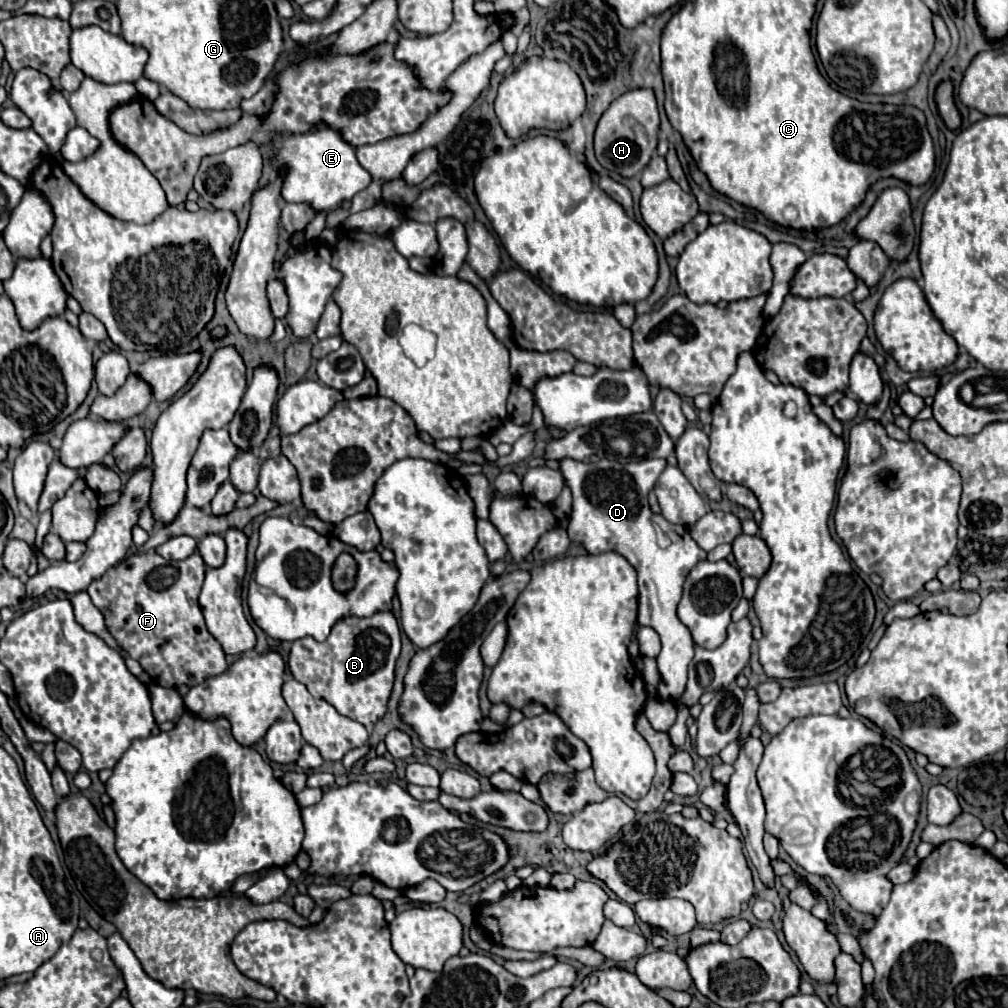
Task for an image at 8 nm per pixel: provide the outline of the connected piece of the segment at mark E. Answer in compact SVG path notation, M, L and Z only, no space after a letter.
M334 129L290 135L284 143L284 149L274 157L274 163L286 167L282 185L284 201L308 203L312 209L316 209L314 213L336 211L344 201L350 201L358 191L370 185L370 173L366 173L366 169L362 169L358 163L356 149Z

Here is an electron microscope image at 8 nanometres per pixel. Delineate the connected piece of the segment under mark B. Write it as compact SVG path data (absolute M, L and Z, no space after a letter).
M386 611L368 619L344 617L332 627L332 633L322 643L312 637L294 641L288 657L288 669L294 679L304 683L314 697L326 699L340 715L362 723L370 731L386 713L386 705L394 687L398 655L398 621L390 611Z

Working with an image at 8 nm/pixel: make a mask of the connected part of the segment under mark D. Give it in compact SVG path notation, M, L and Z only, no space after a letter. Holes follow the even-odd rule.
M600 459L598 463L560 461L560 471L572 489L568 537L582 543L590 555L616 551L638 571L638 623L650 625L662 639L662 651L658 655L658 671L662 675L658 697L674 701L678 709L678 719L670 727L668 735L674 741L674 747L680 747L688 735L688 707L684 707L678 697L686 687L686 667L694 657L694 641L686 625L678 619L676 607L682 597L684 579L698 561L706 559L706 551L696 545L688 533L688 527L668 523L664 517L654 515L648 505L648 493L654 489L656 479L666 465L666 459L644 459L638 463L618 463L610 459ZM654 523L660 525L660 529L664 529L664 533L670 537L670 545L666 549L658 547L656 543Z

